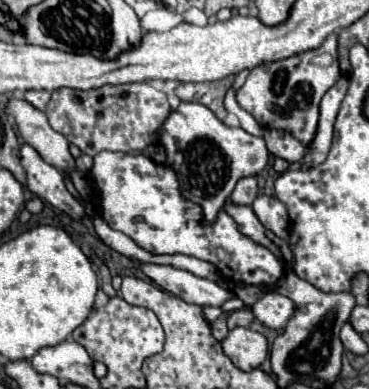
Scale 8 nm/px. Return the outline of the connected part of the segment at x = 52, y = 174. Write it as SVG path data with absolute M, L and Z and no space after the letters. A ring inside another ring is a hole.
M22 145L20 159L28 177L26 185L34 195L54 205L56 209L68 213L76 221L84 217L84 207L68 193L64 185L64 175L54 165L46 163L30 145Z

